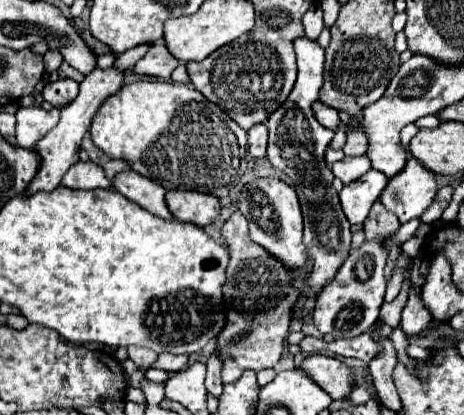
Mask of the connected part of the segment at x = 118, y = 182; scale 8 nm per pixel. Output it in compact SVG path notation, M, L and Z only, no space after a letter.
M133 172L119 174L113 180L113 188L117 192L121 192L125 198L129 198L131 202L145 208L147 212L151 212L159 218L165 218L165 220L175 220L167 208L165 190L161 186L157 186L155 182L149 182L149 178L139 178Z

